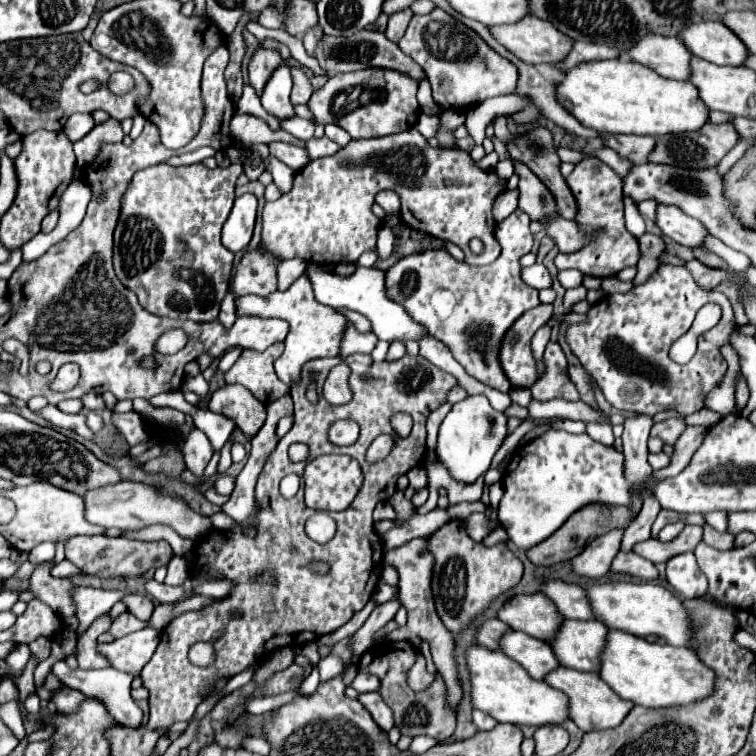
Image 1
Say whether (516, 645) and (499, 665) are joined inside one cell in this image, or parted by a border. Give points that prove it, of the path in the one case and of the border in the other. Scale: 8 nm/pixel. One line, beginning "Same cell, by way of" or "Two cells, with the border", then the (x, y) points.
Two cells, with the border (499, 650), (508, 658), (514, 660), (516, 664), (519, 664), (519, 667), (528, 672), (534, 680), (543, 681)

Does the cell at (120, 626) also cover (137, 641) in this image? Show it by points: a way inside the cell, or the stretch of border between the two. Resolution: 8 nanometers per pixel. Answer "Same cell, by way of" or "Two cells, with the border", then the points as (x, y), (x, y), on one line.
Two cells, with the border (116, 639), (123, 638), (124, 636), (131, 634), (132, 632), (137, 632), (138, 630), (143, 630), (144, 628), (149, 627)

